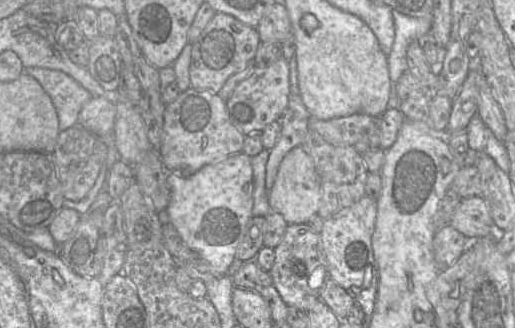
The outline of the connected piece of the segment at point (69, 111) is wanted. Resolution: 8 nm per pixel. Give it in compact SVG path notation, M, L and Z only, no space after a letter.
M30 67L24 72L34 77L49 95L57 112L60 131L77 124L80 110L92 97L88 90L60 70Z

